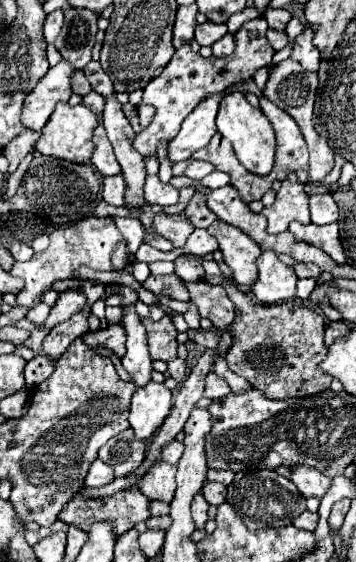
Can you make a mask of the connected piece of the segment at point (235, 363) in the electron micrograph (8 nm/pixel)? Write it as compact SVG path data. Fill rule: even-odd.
M223 279L223 287L237 309L237 317L229 327L229 331L235 335L235 341L225 355L227 367L233 373L247 379L253 389L263 391L271 399L307 397L329 389L333 377L323 373L319 367L319 363L327 357L327 347L323 345L323 315L315 313L315 309L295 307L291 303L255 303L229 279Z

